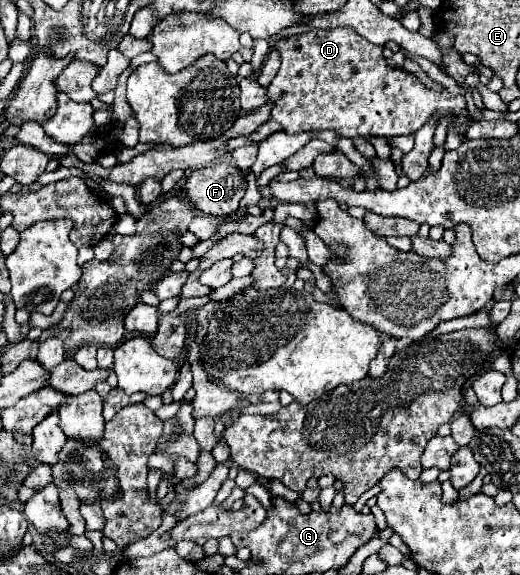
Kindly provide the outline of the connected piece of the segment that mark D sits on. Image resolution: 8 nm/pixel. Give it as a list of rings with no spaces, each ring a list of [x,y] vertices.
[[[315,29],[303,35],[293,35],[279,45],[275,45],[281,57],[281,67],[267,87],[267,101],[273,103],[271,107],[271,119],[279,121],[279,125],[287,133],[299,133],[299,131],[319,131],[319,129],[333,129],[343,137],[353,135],[371,135],[371,137],[395,137],[395,135],[413,135],[417,129],[423,127],[423,123],[433,115],[445,115],[453,113],[455,117],[451,123],[459,129],[461,135],[465,135],[467,125],[471,123],[467,115],[467,104],[464,95],[453,95],[447,90],[436,91],[427,87],[421,79],[417,79],[413,73],[407,73],[405,69],[395,69],[387,65],[387,59],[383,57],[383,47],[371,45],[369,41],[363,41],[359,33],[353,29]]]

